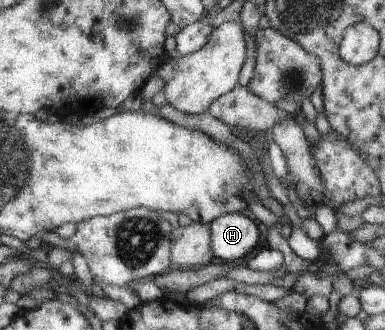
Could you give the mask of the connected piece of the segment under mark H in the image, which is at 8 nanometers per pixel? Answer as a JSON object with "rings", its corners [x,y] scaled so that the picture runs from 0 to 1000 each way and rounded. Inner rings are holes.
{"rings":[[[631,642],[571,648],[540,676],[545,685],[545,764],[566,794],[629,782],[670,733],[670,691],[652,652]]]}

